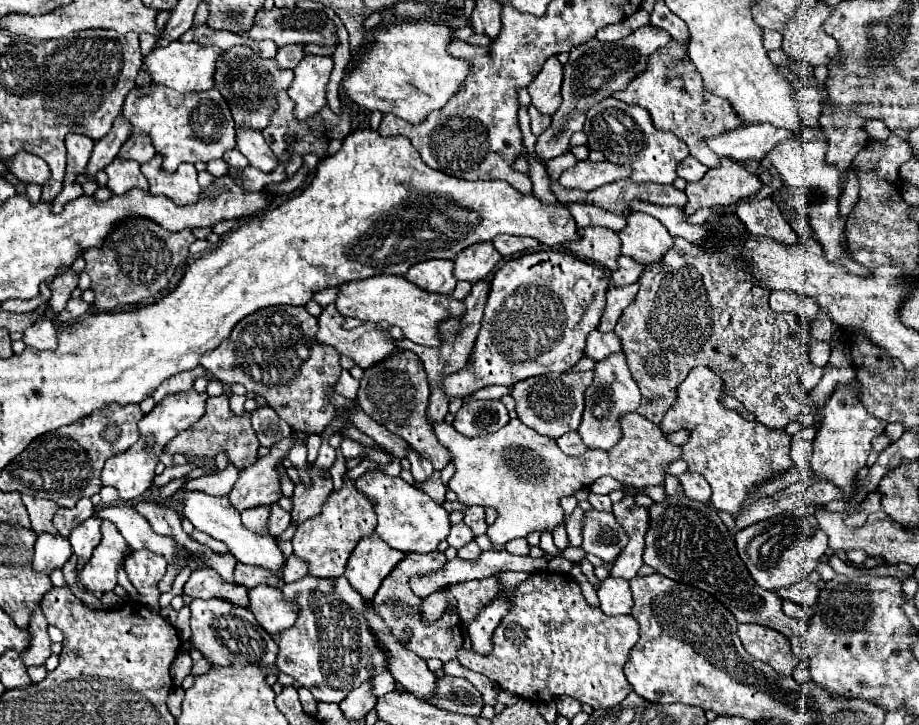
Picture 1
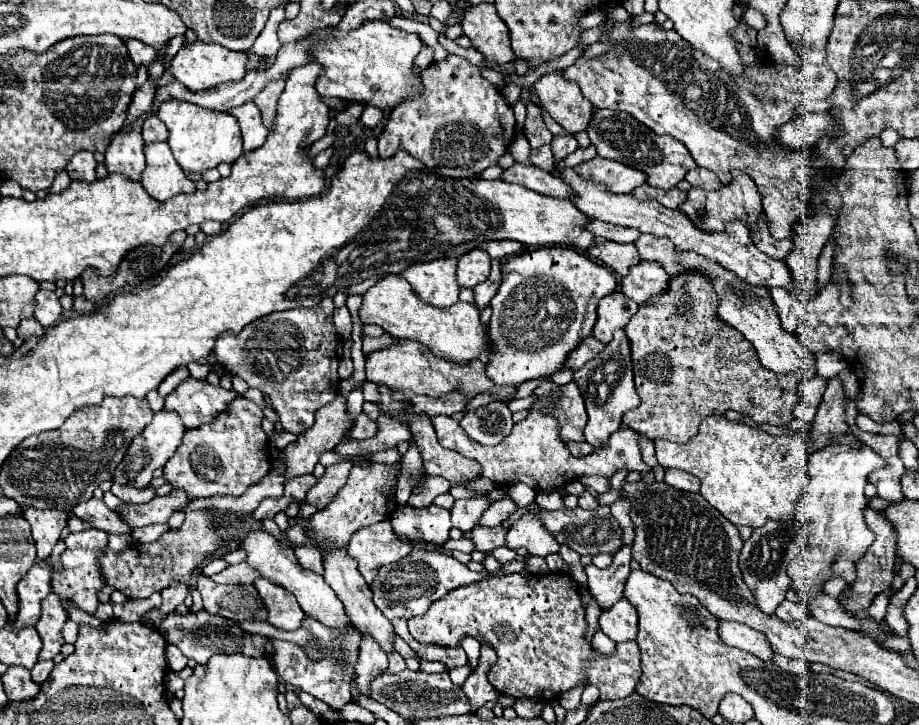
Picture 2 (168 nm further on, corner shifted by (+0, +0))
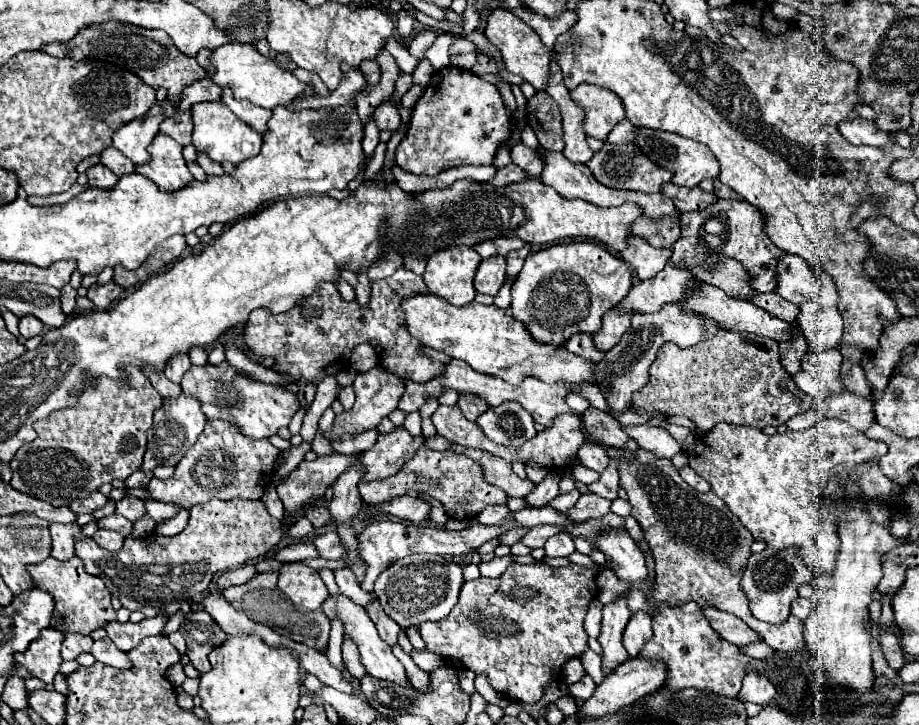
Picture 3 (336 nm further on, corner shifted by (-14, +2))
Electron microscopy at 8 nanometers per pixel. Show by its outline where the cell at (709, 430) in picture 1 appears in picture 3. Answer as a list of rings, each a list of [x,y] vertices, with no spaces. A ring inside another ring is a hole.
[[[838,418],[820,420],[816,426],[808,430],[802,432],[788,430],[788,434],[774,434],[772,438],[752,426],[734,426],[728,422],[720,422],[710,432],[700,436],[696,442],[686,444],[686,448],[682,448],[682,454],[688,458],[688,466],[710,482],[712,492],[726,502],[732,514],[740,518],[740,522],[752,532],[754,538],[764,540],[770,548],[776,550],[798,546],[804,564],[814,574],[834,570],[838,550],[836,522],[832,522],[828,506],[820,506],[820,502],[816,502],[816,498],[820,498],[820,494],[824,492],[828,478],[834,474],[832,470],[838,464],[854,466],[864,460],[880,460],[886,452],[888,446],[884,442],[866,438],[864,432],[854,430],[848,422]]]

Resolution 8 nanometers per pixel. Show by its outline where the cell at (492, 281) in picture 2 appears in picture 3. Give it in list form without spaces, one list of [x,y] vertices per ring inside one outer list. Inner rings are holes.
[[[526,244],[524,248],[520,248],[520,250],[506,256],[506,274],[508,274],[508,278],[514,278],[522,270],[522,264],[524,264],[528,254],[530,254],[530,244]]]

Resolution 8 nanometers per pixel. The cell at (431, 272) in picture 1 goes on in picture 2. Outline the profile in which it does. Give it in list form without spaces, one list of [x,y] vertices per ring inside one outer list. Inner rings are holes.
[[[442,258],[426,264],[414,264],[402,272],[412,292],[432,306],[452,306],[458,302],[460,286],[456,282],[456,258]]]

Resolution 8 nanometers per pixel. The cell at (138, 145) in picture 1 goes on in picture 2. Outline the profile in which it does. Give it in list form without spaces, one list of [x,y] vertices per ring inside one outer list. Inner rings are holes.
[[[150,116],[150,118],[146,118],[146,122],[142,126],[142,136],[144,136],[146,144],[166,142],[168,140],[168,128],[166,128],[166,124],[162,124],[162,120],[158,120],[156,116]]]

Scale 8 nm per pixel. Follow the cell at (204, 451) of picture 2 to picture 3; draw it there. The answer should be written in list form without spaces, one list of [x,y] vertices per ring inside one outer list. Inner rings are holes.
[[[212,420],[206,422],[206,428],[200,434],[198,442],[178,462],[174,476],[168,480],[152,478],[148,490],[156,500],[174,502],[184,508],[210,502],[212,498],[260,500],[266,484],[272,478],[278,456],[280,450],[274,448],[270,440],[252,440],[226,420]]]

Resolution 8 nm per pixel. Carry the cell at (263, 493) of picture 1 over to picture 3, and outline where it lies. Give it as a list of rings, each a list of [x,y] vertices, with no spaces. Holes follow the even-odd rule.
[[[372,368],[368,372],[362,372],[354,380],[354,392],[356,392],[356,402],[352,410],[338,414],[334,432],[324,432],[326,440],[336,440],[342,434],[360,434],[370,428],[376,428],[384,416],[388,416],[400,400],[400,394],[404,392],[404,386],[400,386],[400,378],[396,378],[390,372],[382,372],[380,368]]]

